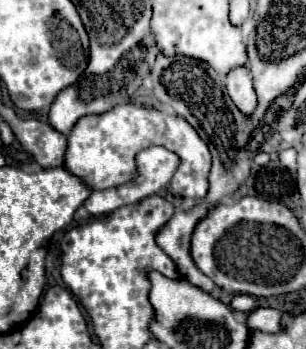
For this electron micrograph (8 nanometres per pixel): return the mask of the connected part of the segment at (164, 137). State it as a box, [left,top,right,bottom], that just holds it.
[64,103,212,199]

